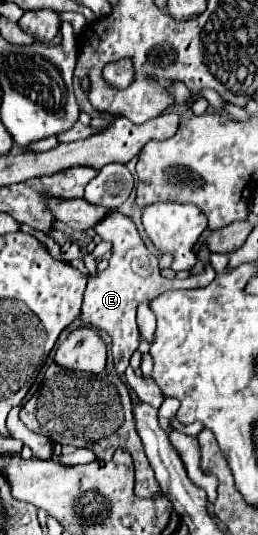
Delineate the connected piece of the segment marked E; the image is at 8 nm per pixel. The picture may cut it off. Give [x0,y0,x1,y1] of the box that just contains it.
[81,211,215,375]

